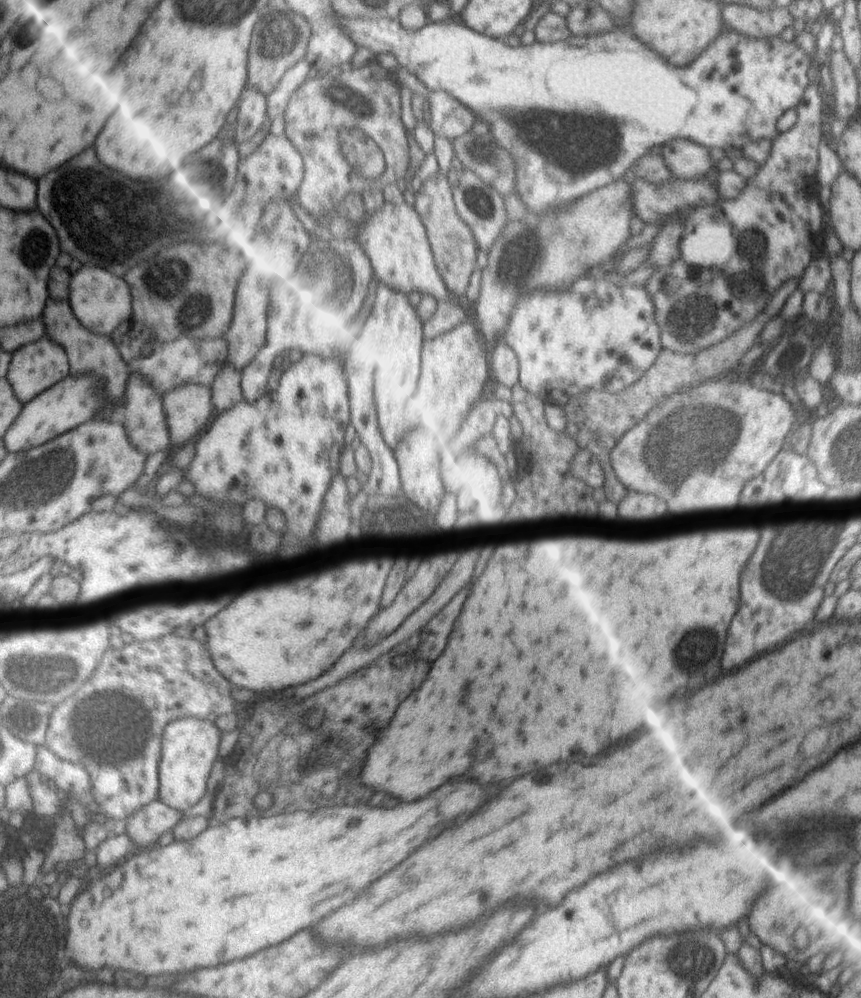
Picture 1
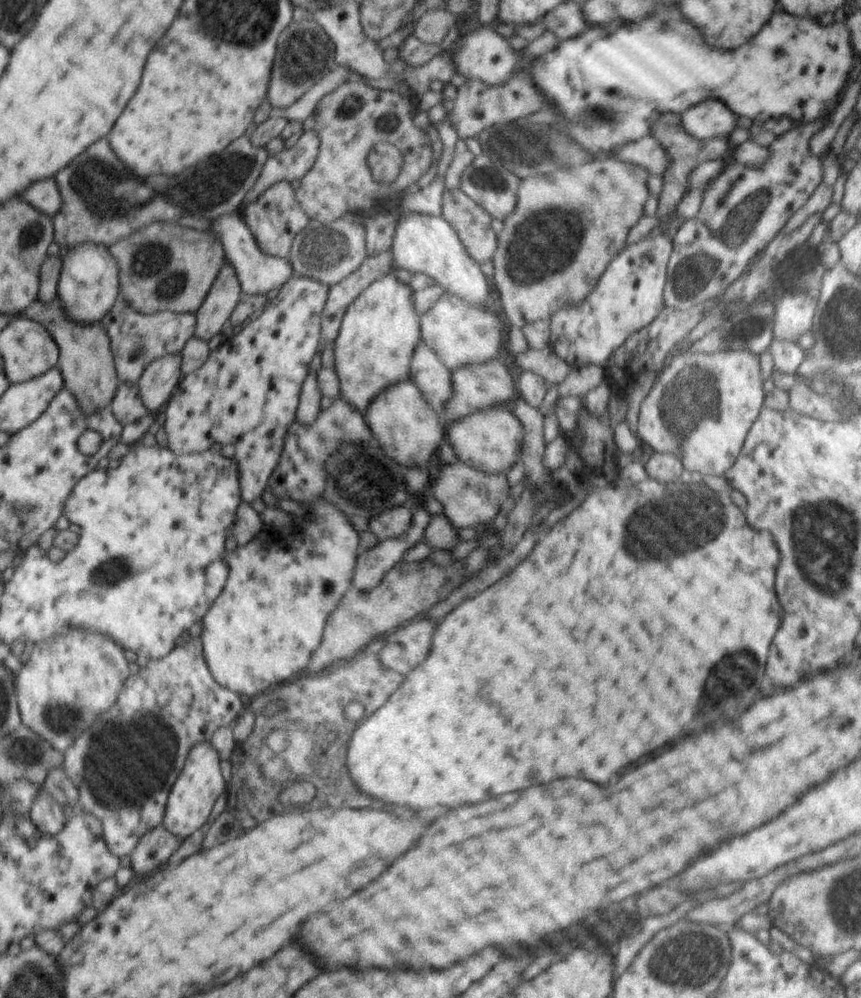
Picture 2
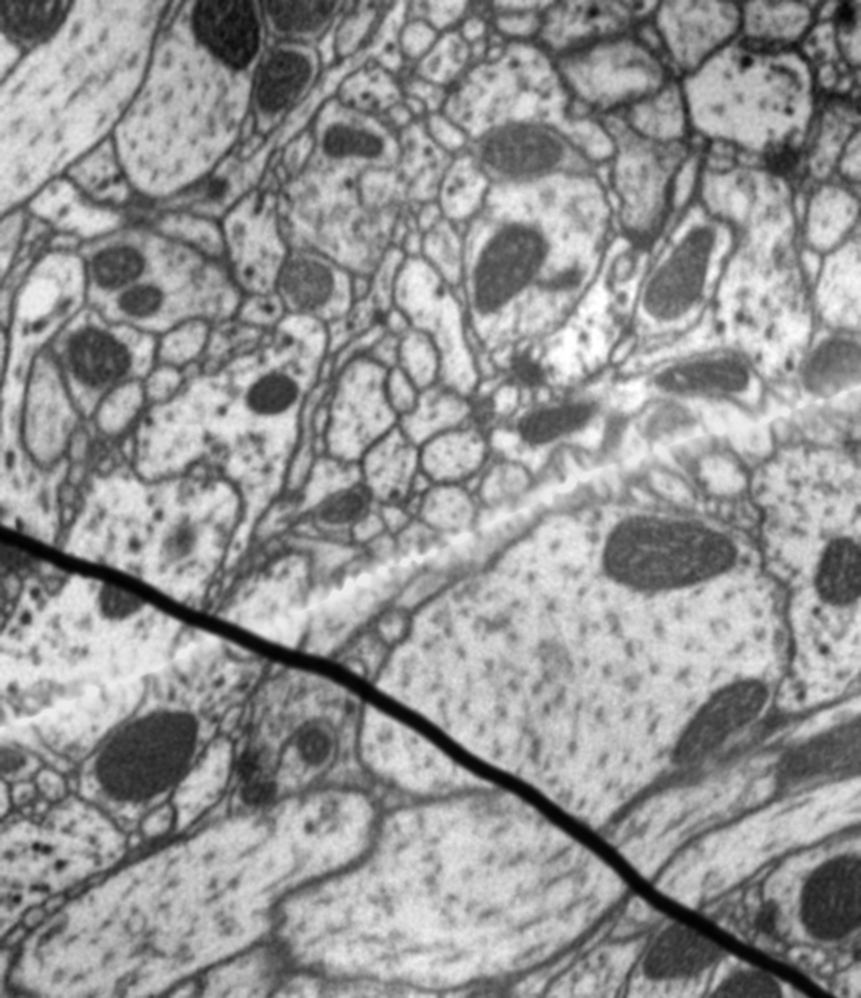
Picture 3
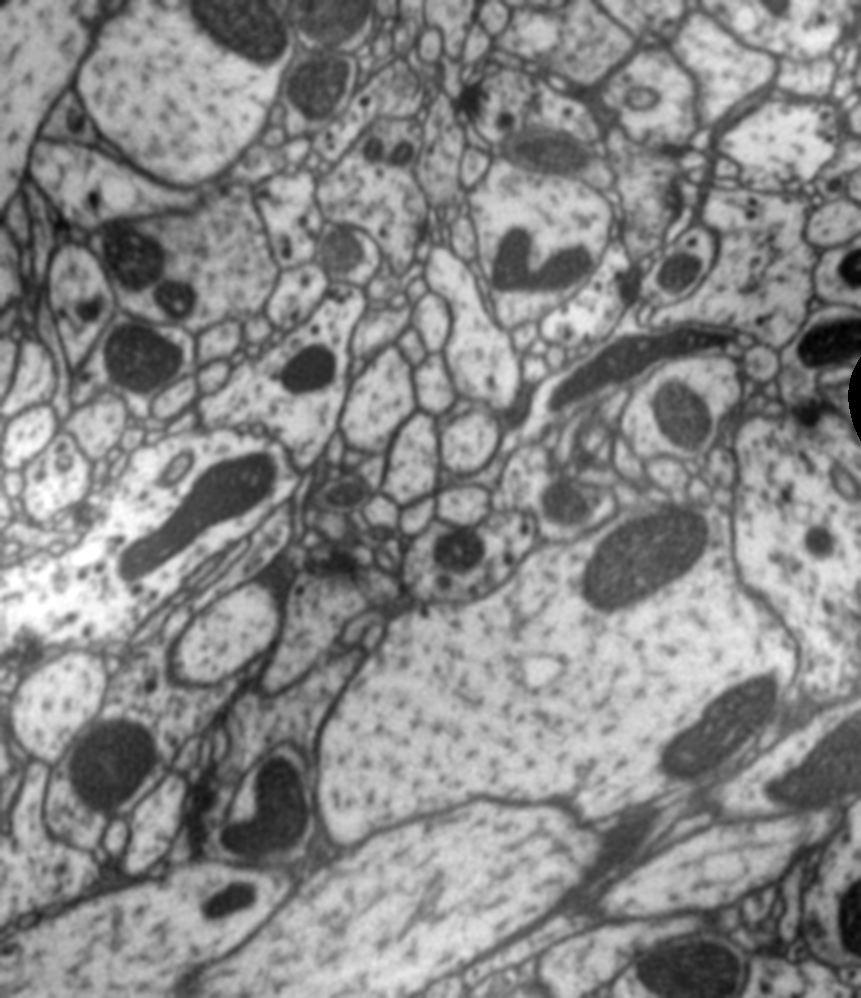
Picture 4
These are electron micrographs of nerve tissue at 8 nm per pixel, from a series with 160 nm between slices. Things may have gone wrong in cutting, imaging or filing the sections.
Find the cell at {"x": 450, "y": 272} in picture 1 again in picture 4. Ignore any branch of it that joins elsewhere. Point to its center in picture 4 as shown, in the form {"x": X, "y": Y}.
{"x": 463, "y": 232}

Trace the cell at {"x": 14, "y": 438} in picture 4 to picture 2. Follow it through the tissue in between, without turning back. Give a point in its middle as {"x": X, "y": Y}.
{"x": 24, "y": 404}

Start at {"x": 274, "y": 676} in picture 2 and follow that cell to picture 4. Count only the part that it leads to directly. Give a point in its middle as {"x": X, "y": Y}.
{"x": 223, "y": 638}

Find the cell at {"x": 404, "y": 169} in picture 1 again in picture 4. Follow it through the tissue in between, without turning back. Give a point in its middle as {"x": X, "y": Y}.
{"x": 376, "y": 185}

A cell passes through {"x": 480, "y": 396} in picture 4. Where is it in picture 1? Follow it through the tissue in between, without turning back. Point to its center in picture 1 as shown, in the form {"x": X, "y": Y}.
{"x": 398, "y": 248}

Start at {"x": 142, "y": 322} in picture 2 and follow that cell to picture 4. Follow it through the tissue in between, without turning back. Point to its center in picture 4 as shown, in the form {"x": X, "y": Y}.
{"x": 136, "y": 361}

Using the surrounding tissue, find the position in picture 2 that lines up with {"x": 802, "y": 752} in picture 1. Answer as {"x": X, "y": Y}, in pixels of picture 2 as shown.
{"x": 846, "y": 763}

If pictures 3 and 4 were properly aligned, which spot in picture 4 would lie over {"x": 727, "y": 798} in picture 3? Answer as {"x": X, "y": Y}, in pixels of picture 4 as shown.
{"x": 746, "y": 802}

